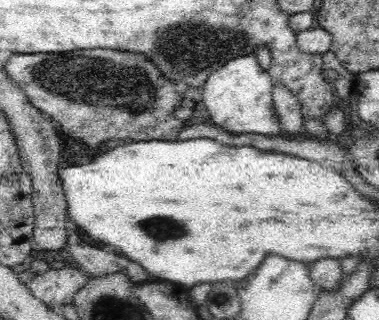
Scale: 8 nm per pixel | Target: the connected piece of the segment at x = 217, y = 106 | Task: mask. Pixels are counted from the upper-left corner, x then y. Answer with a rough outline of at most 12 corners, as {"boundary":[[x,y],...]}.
{"boundary":[[254,54],[208,75],[202,98],[230,134],[276,137],[273,82]]}

